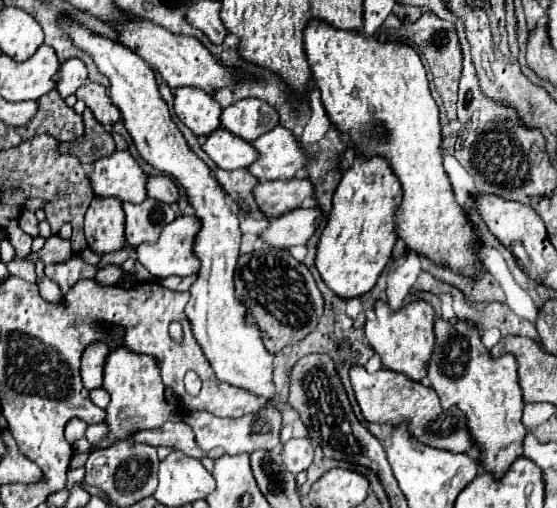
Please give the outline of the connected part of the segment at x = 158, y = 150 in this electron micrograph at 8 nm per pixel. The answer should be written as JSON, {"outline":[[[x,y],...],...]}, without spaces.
{"outline":[[[71,21],[63,27],[71,35],[75,45],[85,49],[97,63],[99,71],[107,75],[111,83],[109,97],[113,105],[117,105],[117,109],[121,111],[125,129],[129,131],[139,155],[157,171],[169,173],[169,177],[185,189],[187,201],[193,207],[195,217],[201,221],[193,243],[193,253],[201,261],[201,267],[197,271],[197,281],[189,289],[191,299],[185,307],[185,315],[191,323],[195,341],[199,343],[219,381],[225,381],[239,389],[247,389],[257,397],[275,399],[277,387],[273,381],[273,353],[265,349],[259,337],[259,329],[245,323],[245,305],[237,301],[233,289],[233,269],[239,257],[241,231],[239,217],[229,205],[227,193],[217,183],[217,179],[211,177],[211,169],[189,149],[181,131],[171,121],[169,109],[159,95],[153,69],[131,49],[107,37],[93,35],[79,23]]]}

